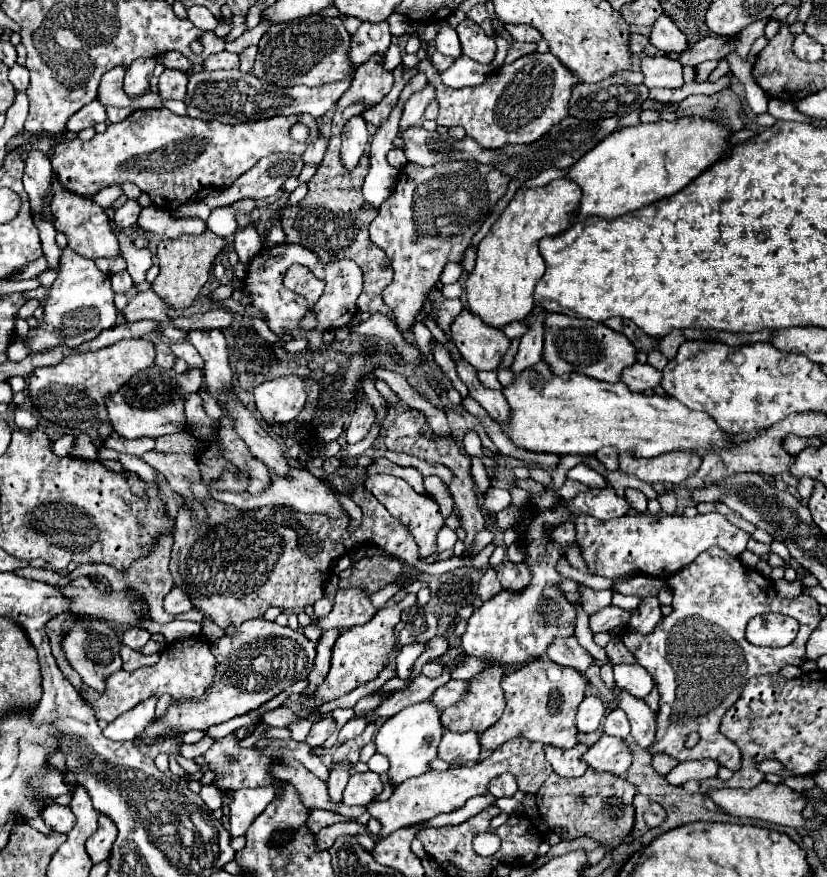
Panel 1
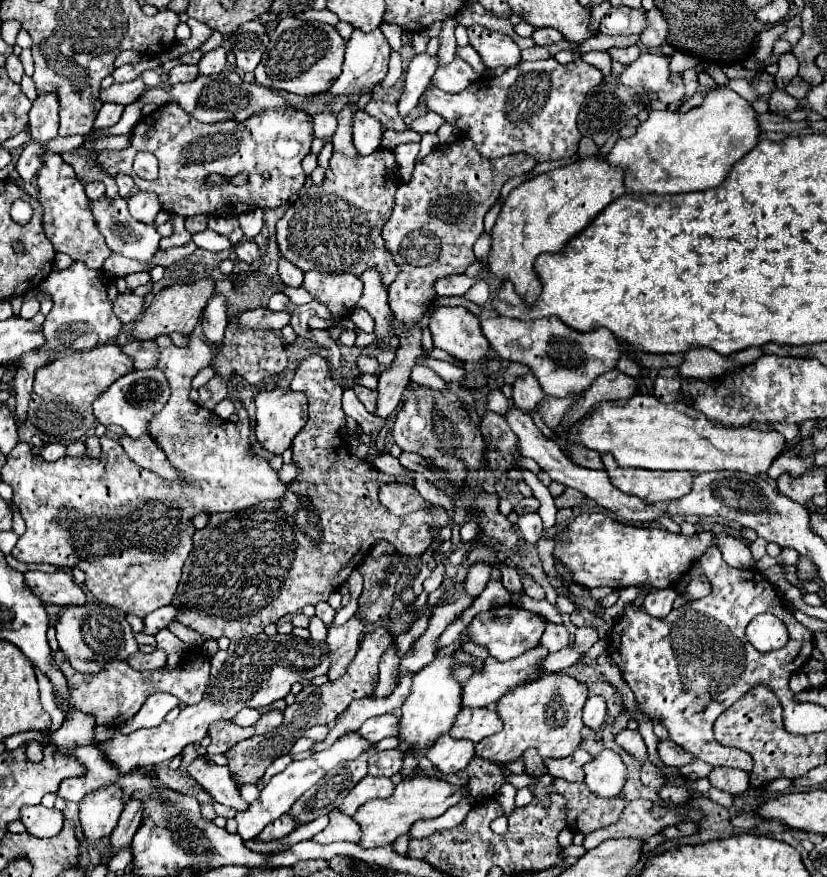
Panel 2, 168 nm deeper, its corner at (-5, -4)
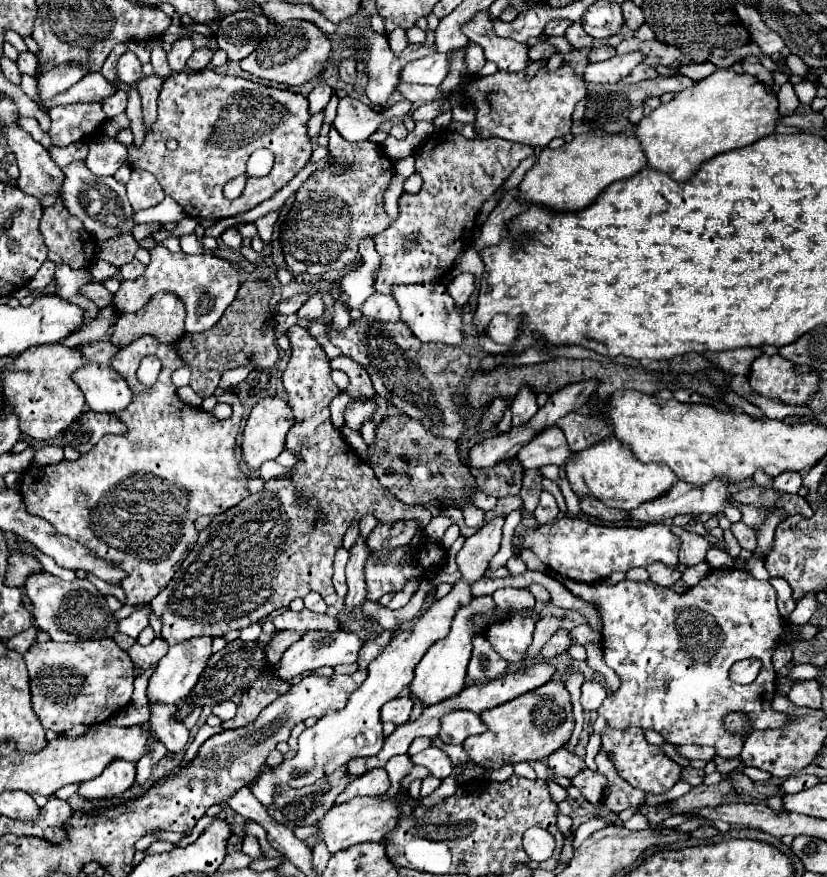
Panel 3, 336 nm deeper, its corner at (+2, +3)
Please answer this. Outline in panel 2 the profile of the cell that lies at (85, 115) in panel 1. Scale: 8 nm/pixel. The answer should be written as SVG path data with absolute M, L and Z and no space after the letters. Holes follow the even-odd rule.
M103 104L99 114L97 114L97 120L95 120L95 128L107 128L107 126L113 126L119 122L121 114L123 114L123 108L125 106L119 106L119 104Z

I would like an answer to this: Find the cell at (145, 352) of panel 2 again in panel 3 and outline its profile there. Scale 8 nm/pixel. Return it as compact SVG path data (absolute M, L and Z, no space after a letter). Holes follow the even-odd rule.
M96 341L96 343L88 343L82 347L84 357L88 357L94 363L102 363L102 365L110 365L118 351L120 349L116 349L116 345L110 341Z

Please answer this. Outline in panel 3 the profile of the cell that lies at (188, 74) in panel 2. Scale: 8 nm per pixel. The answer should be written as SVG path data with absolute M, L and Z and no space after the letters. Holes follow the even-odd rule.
M178 39L172 47L172 51L168 53L168 63L172 73L180 73L186 69L186 61L190 59L190 55L194 53L192 41L190 39Z

